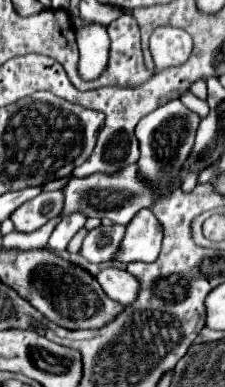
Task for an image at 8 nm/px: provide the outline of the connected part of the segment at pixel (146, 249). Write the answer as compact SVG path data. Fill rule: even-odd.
M152 210L138 212L126 226L126 236L122 240L122 252L118 262L154 262L160 254L162 244L162 224L152 214Z

